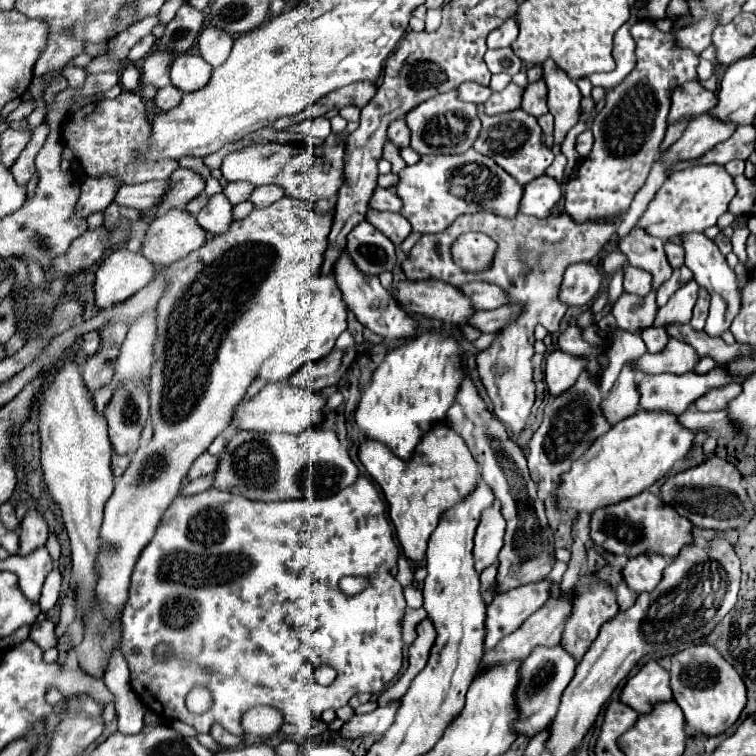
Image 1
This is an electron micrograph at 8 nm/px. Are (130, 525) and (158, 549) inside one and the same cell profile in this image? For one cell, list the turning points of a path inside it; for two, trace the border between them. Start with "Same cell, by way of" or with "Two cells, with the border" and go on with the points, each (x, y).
Two cells, with the border (135, 566), (144, 547), (151, 543), (152, 537), (154, 537), (156, 529), (162, 520), (162, 516)

